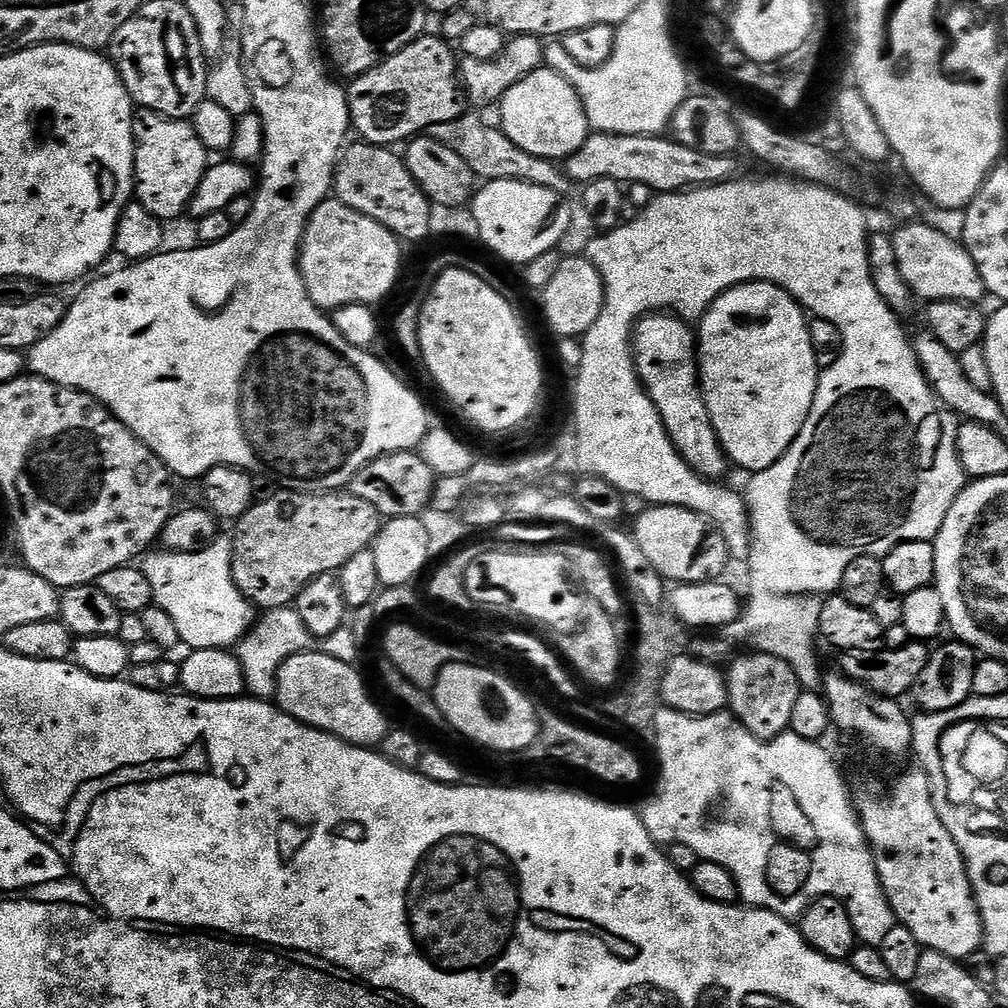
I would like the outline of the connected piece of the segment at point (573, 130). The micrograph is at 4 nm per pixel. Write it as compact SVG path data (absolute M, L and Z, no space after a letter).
M547 66L526 74L522 82L514 82L514 86L510 86L510 90L506 90L506 94L500 100L498 111L499 127L506 134L506 138L514 142L514 146L518 146L526 154L553 162L563 162L574 155L590 135L586 110L582 106L579 94L574 90L574 86L570 86L570 82L566 82L566 78L562 78L562 74Z

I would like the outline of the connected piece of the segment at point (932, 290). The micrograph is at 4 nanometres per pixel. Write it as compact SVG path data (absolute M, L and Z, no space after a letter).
M908 222L894 232L894 254L898 254L898 270L902 270L902 278L910 286L913 297L934 300L962 300L965 304L976 304L985 299L986 293L982 274L978 274L978 266L974 258L964 249L963 243L928 224Z

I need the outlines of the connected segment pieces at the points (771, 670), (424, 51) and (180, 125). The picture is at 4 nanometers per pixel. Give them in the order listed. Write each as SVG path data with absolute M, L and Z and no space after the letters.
M756 650L751 654L753 656L738 657L726 668L728 708L747 732L759 740L772 740L789 731L794 702L798 702L802 684L785 657L769 656L764 650Z
M425 34L378 67L355 77L346 91L350 124L360 135L357 137L370 144L396 146L399 140L407 142L438 122L465 115L466 97L458 79L458 56L452 48L439 35Z
M141 111L135 117L132 135L136 138L135 199L160 221L169 222L186 212L191 205L192 195L210 167L210 153L202 146L191 122L170 120L156 112Z

